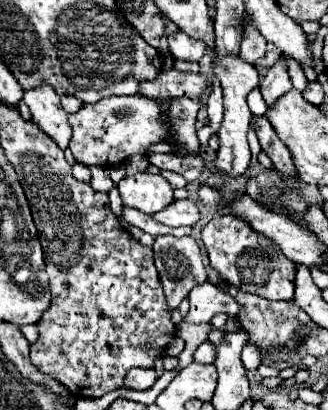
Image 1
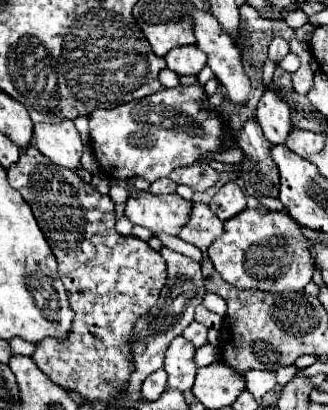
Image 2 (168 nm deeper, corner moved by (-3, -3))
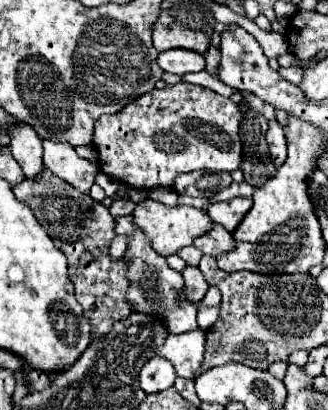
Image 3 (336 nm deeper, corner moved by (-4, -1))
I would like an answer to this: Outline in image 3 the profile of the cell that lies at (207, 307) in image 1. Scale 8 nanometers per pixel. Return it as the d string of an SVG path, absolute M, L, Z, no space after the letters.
M200 306L200 308L198 308L198 326L200 326L202 330L210 328L210 326L218 320L218 314L220 314L220 308Z

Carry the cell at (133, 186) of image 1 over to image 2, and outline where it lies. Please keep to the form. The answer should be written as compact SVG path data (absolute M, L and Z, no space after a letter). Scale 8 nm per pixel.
M137 190L127 198L125 216L151 232L165 232L177 236L179 228L187 222L191 202L173 194L151 194Z

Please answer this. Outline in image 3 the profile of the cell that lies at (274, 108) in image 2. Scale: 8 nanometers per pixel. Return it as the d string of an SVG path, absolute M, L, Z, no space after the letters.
M270 120L266 140L270 146L270 154L268 154L270 160L274 162L276 168L282 166L286 160L286 138L284 138L284 128L276 120Z

